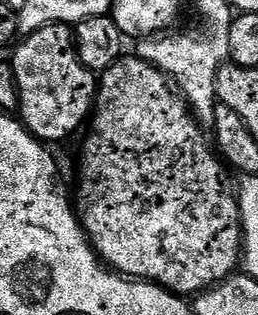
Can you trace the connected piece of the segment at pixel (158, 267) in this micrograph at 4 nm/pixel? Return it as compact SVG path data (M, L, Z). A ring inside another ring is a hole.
M124 55L112 67L108 67L100 75L98 91L96 94L96 108L92 113L92 125L94 121L94 134L86 141L82 149L82 186L78 189L78 201L76 197L76 212L82 223L82 230L90 238L90 244L94 247L99 261L103 265L121 273L124 277L139 281L150 281L154 285L162 285L172 293L179 295L197 295L206 289L211 289L220 281L226 280L239 268L242 251L242 216L235 190L230 189L226 182L227 166L221 156L205 141L204 130L198 125L193 111L187 104L187 100L172 84L169 77L156 66L137 55Z

